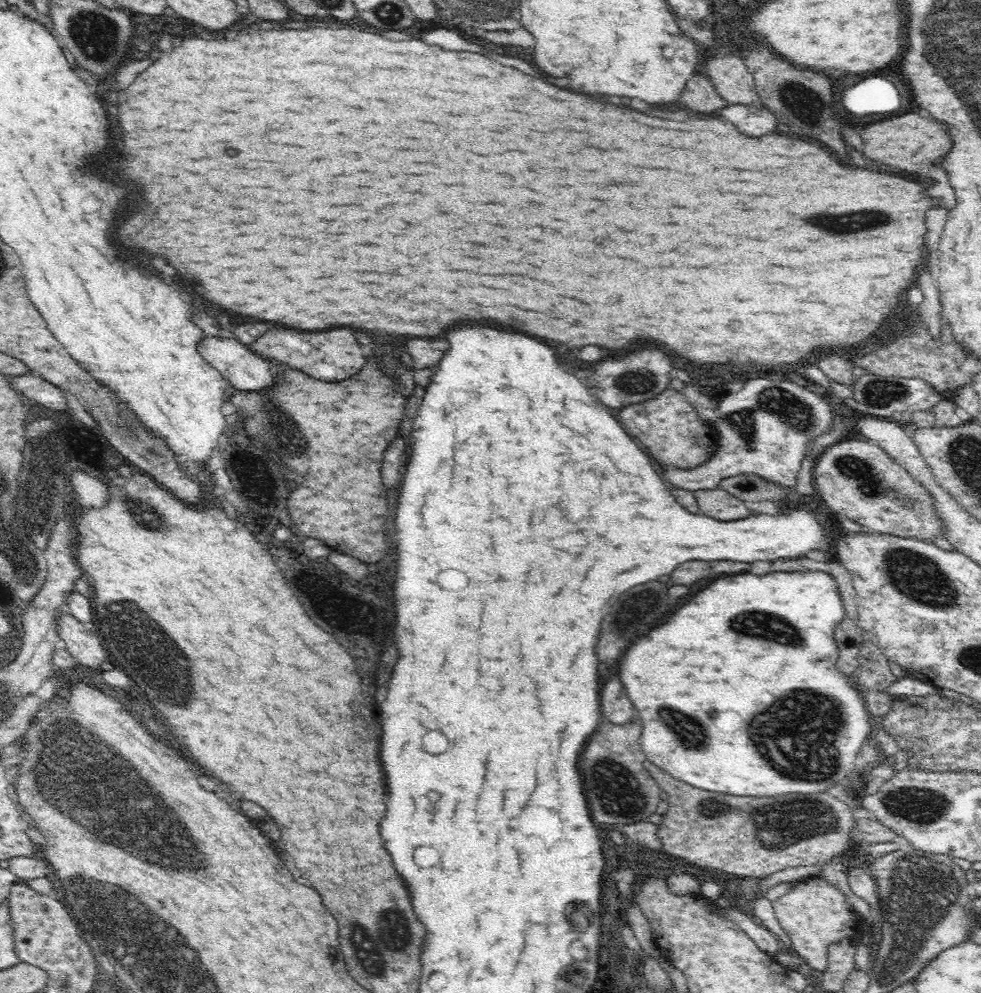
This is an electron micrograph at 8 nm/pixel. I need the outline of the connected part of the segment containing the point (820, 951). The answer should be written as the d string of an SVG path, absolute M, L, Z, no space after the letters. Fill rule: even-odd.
M804 880L794 892L776 899L773 904L776 918L786 932L791 947L808 966L820 971L827 969L827 948L843 938L858 938L864 934L866 922L858 914L848 912L846 897L828 885L826 880ZM806 882L808 882L808 904L806 904Z

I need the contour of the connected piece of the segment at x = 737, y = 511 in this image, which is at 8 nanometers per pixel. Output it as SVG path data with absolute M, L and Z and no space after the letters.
M719 487L714 490L700 490L694 492L698 496L698 504L700 508L710 514L712 518L720 518L720 520L744 520L750 516L750 510L746 508L744 502L740 502L738 498L732 498L732 495Z

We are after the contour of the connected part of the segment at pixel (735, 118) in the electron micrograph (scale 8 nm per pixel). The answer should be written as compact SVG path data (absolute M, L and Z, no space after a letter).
M732 104L730 108L720 112L726 120L730 120L742 134L750 134L750 138L758 138L758 134L770 134L776 130L776 118L765 106L749 104Z

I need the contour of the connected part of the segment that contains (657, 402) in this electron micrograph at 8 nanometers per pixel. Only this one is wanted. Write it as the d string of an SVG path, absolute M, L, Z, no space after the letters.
M668 390L654 398L628 405L618 416L628 434L638 438L646 446L646 454L664 464L674 464L680 469L702 466L714 454L714 443L718 442L714 425L698 414L698 406L686 399L686 394Z

